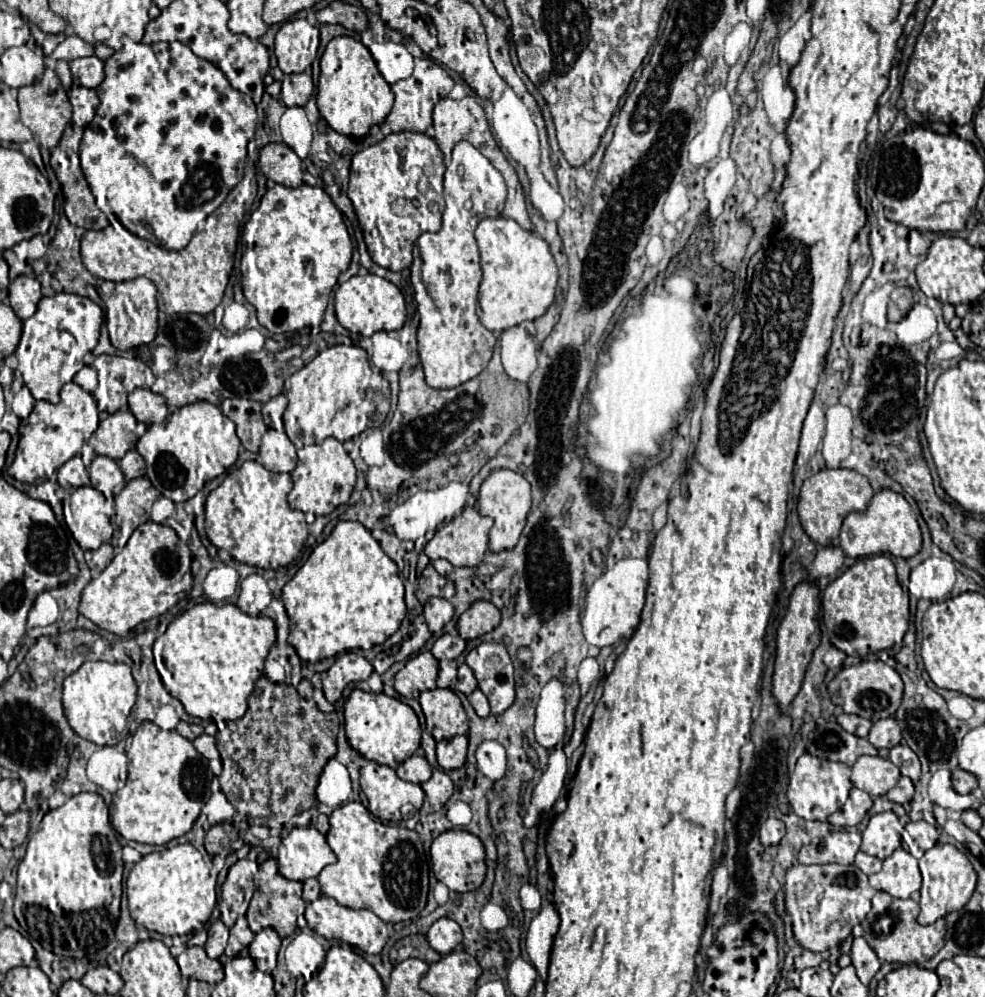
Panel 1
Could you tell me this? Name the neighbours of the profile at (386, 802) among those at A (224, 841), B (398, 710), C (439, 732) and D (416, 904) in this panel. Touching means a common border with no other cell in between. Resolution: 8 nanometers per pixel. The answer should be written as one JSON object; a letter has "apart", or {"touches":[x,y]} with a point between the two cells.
{"A":"apart","B":{"touches":[381,764]},"C":"apart","D":{"touches":[371,812]}}

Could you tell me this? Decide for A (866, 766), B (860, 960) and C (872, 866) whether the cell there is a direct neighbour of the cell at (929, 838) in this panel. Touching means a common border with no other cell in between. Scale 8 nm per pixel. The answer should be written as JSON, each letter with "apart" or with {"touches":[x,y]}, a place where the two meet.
{"A":"apart","B":"apart","C":"apart"}

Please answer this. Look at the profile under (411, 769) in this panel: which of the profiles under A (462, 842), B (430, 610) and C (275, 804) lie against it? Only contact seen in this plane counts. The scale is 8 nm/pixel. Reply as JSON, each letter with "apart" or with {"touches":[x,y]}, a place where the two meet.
{"A":"apart","B":"apart","C":"apart"}

